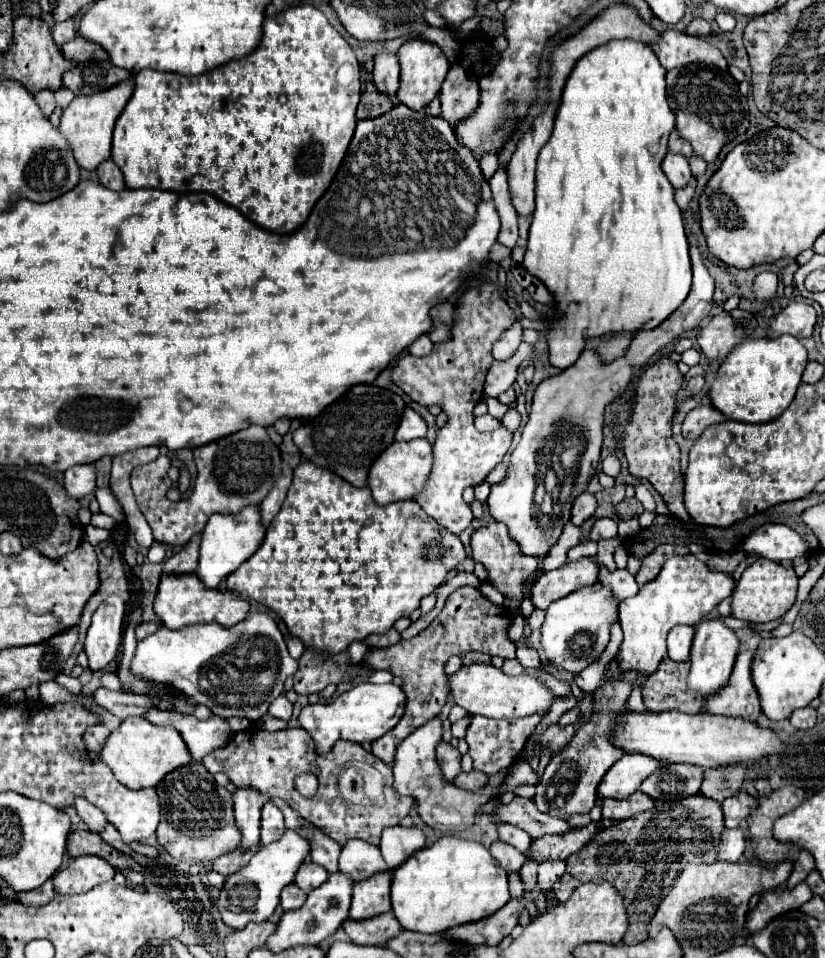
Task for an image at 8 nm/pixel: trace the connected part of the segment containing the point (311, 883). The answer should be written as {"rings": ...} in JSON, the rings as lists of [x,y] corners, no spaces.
{"rings":[[[304,863],[300,869],[298,869],[298,887],[304,891],[304,893],[310,893],[312,889],[320,887],[324,881],[328,879],[328,871],[316,863]]]}

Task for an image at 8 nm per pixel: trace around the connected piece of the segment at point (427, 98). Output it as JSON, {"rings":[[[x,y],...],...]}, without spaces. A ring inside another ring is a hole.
{"rings":[[[420,39],[406,41],[398,51],[398,59],[400,59],[400,87],[398,87],[396,97],[406,107],[420,111],[440,93],[440,87],[446,79],[450,63],[444,57],[444,53],[440,51],[440,47],[436,47],[432,43],[424,43]]]}

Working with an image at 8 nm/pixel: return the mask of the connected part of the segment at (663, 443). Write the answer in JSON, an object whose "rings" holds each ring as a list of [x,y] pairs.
{"rings":[[[662,359],[660,365],[648,367],[638,379],[638,395],[634,401],[632,421],[626,425],[626,435],[622,441],[622,449],[628,461],[628,471],[634,477],[648,479],[654,489],[666,499],[668,509],[682,521],[688,521],[690,515],[684,507],[684,479],[680,471],[680,449],[672,439],[672,415],[674,415],[674,399],[676,391],[682,387],[684,375],[678,371],[676,363],[670,359]]]}

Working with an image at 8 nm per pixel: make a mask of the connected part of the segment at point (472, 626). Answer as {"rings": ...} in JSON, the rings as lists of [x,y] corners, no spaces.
{"rings":[[[458,587],[446,599],[446,605],[444,605],[442,613],[424,631],[420,631],[416,637],[412,637],[410,641],[398,641],[396,645],[386,647],[386,649],[370,649],[364,655],[362,663],[372,667],[374,671],[376,669],[384,669],[384,671],[390,671],[392,675],[400,677],[402,679],[402,691],[406,693],[406,709],[404,709],[402,719],[398,721],[398,725],[392,731],[388,731],[384,737],[380,737],[378,741],[372,743],[372,753],[378,755],[378,759],[382,759],[386,765],[392,765],[394,751],[396,751],[398,743],[404,741],[416,727],[424,725],[428,719],[432,719],[432,717],[436,717],[440,713],[440,709],[444,707],[444,703],[448,699],[448,693],[450,693],[448,691],[448,675],[446,675],[444,667],[446,667],[446,661],[452,655],[464,655],[468,651],[480,651],[480,653],[488,653],[488,655],[498,655],[502,659],[514,659],[516,657],[516,649],[514,649],[514,643],[506,635],[508,625],[510,625],[510,619],[506,615],[504,607],[492,605],[476,587]]]}

